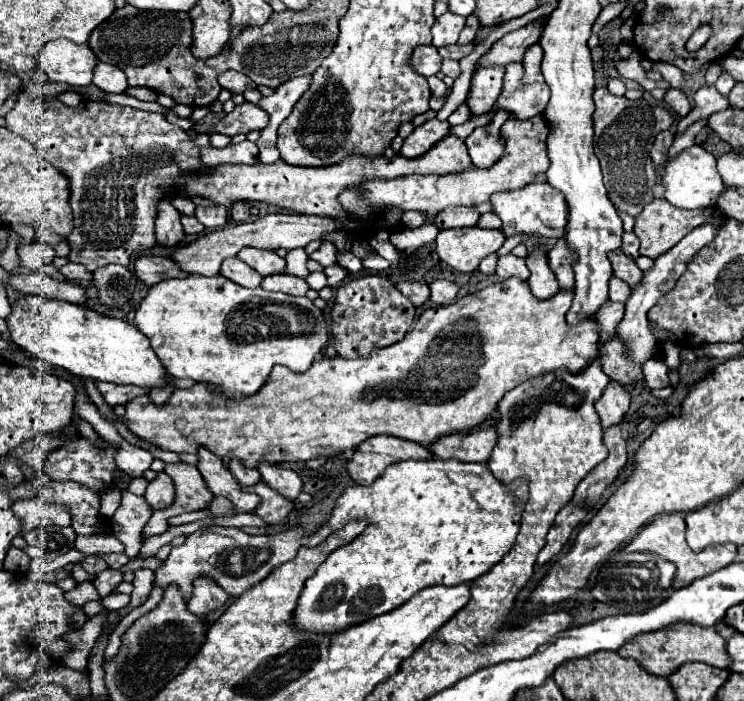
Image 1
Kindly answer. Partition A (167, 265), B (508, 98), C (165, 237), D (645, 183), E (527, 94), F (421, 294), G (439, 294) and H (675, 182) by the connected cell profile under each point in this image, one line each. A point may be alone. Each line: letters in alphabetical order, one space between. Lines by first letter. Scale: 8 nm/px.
A
B E
C
D
F
G
H

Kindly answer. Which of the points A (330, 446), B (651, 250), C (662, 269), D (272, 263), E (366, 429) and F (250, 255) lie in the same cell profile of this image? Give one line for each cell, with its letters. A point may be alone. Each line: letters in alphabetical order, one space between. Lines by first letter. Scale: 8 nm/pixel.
A E
B
C
D F

